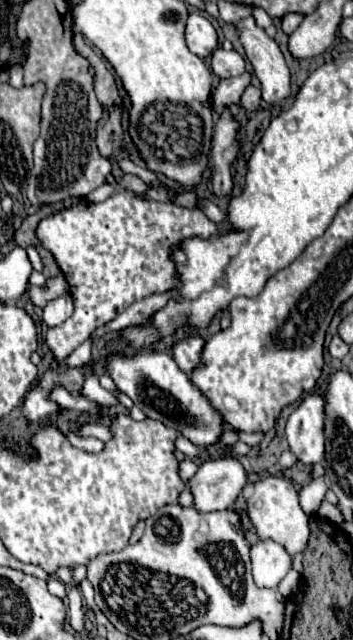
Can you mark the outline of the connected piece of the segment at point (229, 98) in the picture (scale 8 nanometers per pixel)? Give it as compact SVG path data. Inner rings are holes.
M245 73L241 77L235 77L235 79L221 79L219 85L213 89L213 93L209 95L207 105L209 107L219 107L219 109L237 105L243 89L249 85L249 79L251 79L249 73Z

